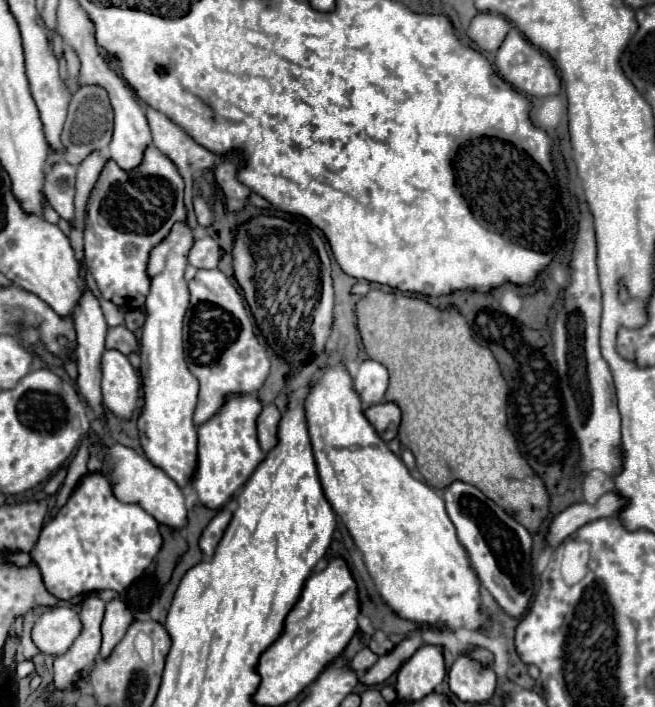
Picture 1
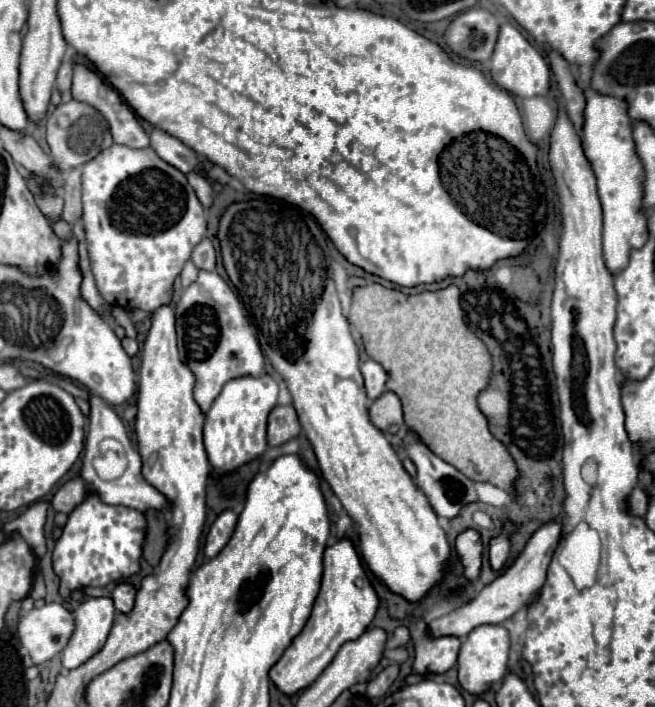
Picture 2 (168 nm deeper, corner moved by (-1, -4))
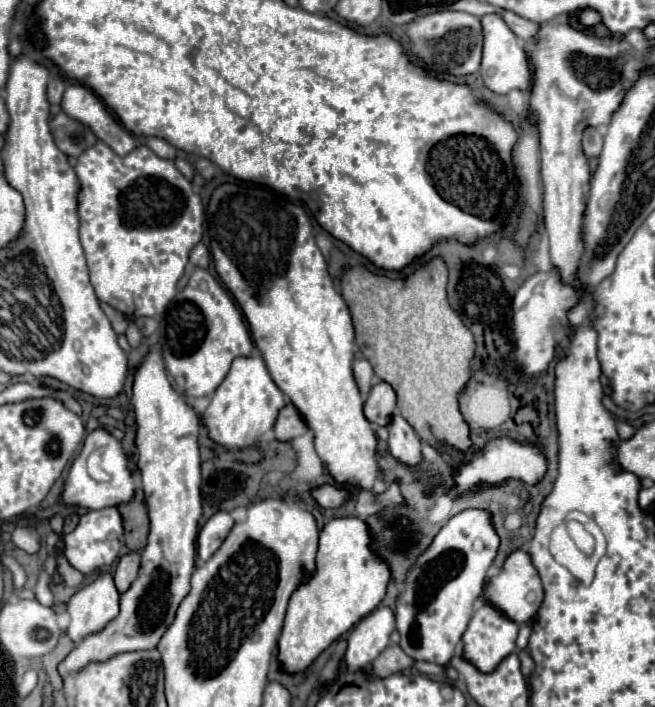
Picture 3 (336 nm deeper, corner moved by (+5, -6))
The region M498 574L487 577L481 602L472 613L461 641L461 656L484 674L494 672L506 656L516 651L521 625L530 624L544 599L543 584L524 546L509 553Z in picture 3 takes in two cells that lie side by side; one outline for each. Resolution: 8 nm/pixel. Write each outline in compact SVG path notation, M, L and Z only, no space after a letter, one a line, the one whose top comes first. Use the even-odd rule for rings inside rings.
M524 546L511 551L503 565L499 568L498 574L485 579L481 602L493 606L499 614L519 626L530 624L544 599L543 584L538 571L535 570L530 554L527 554Z
M480 602L472 613L468 626L462 636L460 647L462 658L470 662L479 672L484 674L494 672L506 656L517 652L516 637L518 637L519 627L516 622L512 622L509 618L499 614L497 610L494 610L493 606Z

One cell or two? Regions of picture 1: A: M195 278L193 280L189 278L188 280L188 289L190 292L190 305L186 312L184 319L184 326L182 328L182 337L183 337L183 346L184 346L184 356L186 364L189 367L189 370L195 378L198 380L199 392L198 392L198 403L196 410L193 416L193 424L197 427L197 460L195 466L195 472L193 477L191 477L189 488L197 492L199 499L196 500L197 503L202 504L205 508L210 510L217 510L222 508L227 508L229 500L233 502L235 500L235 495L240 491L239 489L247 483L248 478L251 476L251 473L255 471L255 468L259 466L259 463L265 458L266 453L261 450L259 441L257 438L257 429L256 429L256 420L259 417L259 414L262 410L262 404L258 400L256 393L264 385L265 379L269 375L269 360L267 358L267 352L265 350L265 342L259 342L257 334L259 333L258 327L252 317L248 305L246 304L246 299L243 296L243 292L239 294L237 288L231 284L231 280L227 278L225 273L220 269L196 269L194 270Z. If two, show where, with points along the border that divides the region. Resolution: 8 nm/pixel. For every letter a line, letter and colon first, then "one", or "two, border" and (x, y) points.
A: two, border (255, 393), (231, 395), (210, 418), (197, 427)

